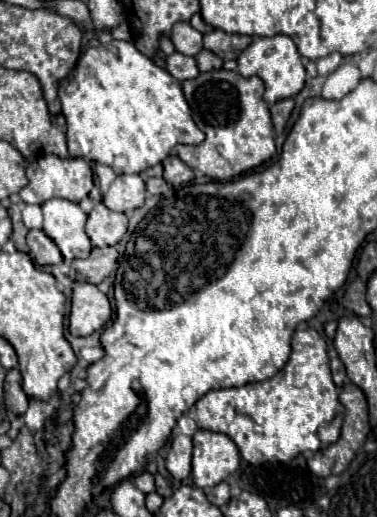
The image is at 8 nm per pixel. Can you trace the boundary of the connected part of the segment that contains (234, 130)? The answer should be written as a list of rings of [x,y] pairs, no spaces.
[[[212,70],[212,72],[202,72],[196,80],[186,80],[182,82],[186,102],[192,108],[192,116],[196,126],[206,134],[206,140],[198,146],[176,146],[176,154],[182,162],[186,162],[190,168],[200,170],[202,174],[210,176],[213,180],[230,180],[239,177],[260,166],[268,158],[276,154],[276,144],[272,136],[272,120],[270,120],[270,110],[268,104],[262,100],[264,96],[264,82],[258,76],[244,78],[238,72],[230,70]]]

